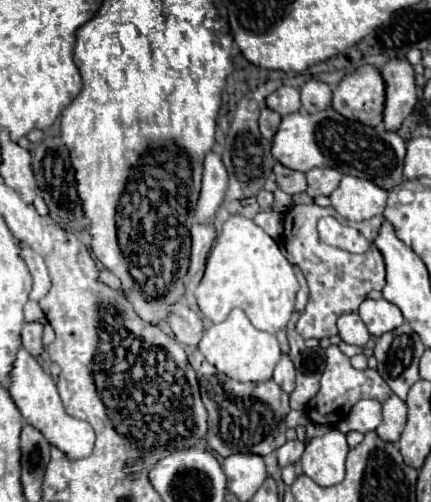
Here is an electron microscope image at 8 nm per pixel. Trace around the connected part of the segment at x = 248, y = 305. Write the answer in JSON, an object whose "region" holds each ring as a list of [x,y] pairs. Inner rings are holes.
{"region":[[[233,214],[217,236],[201,284],[195,290],[197,304],[211,322],[223,322],[233,308],[245,310],[255,328],[275,334],[283,330],[295,306],[299,282],[293,266],[281,254],[275,240],[251,218]]]}

